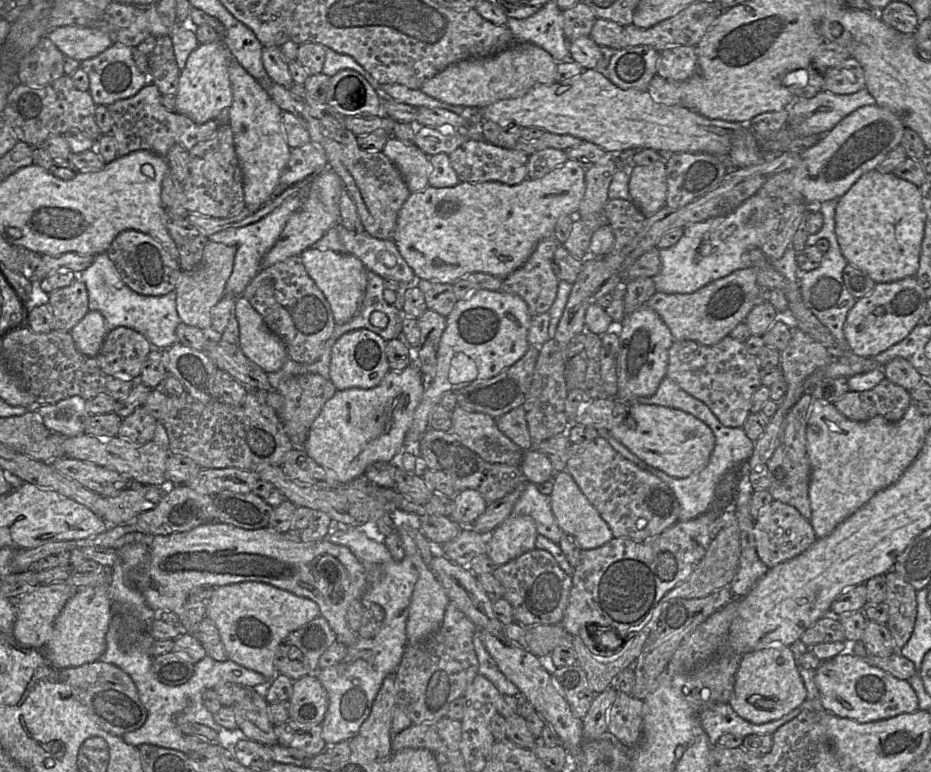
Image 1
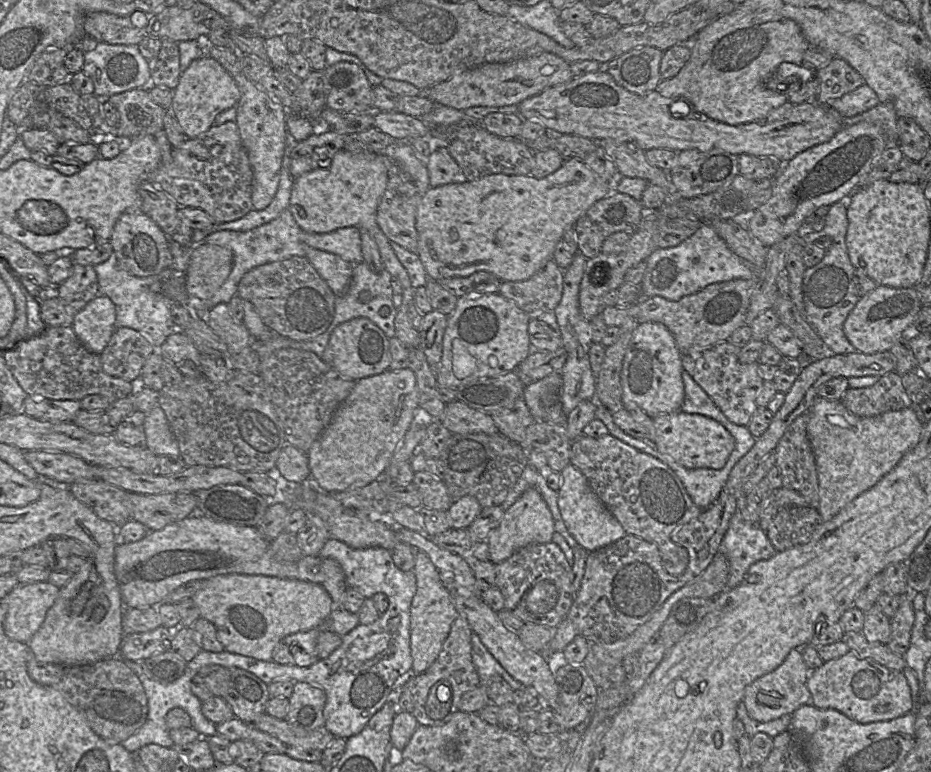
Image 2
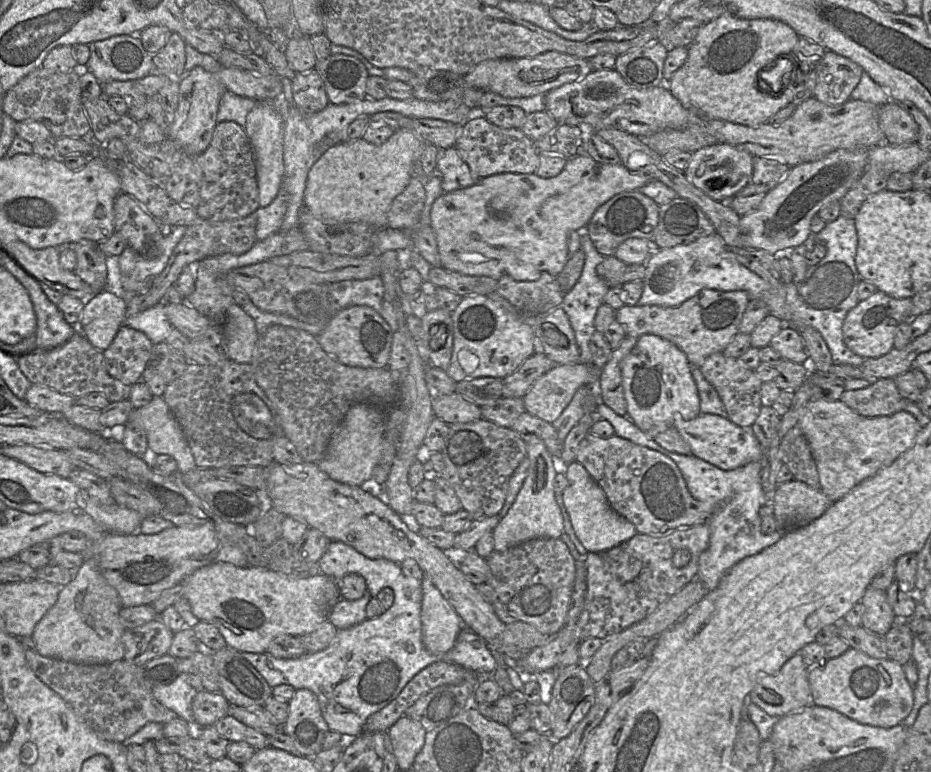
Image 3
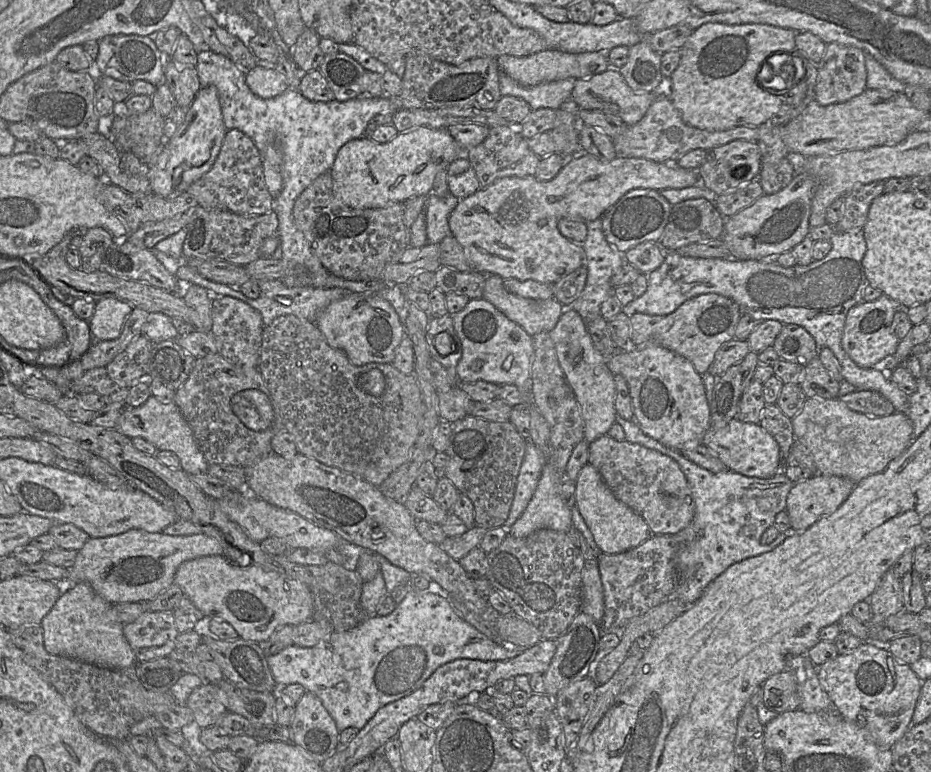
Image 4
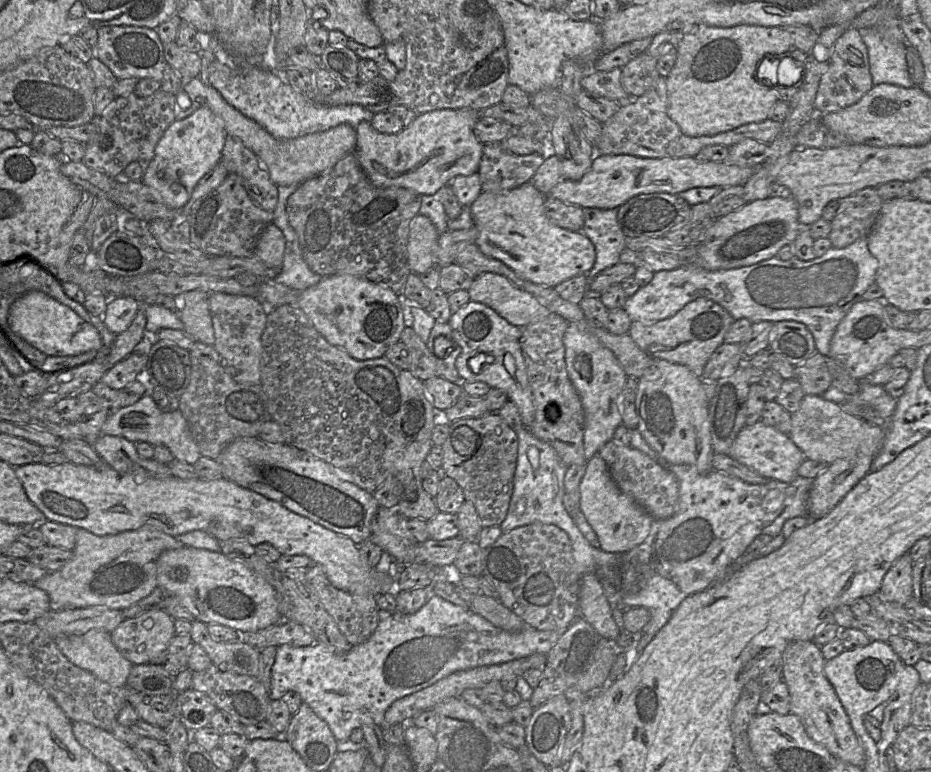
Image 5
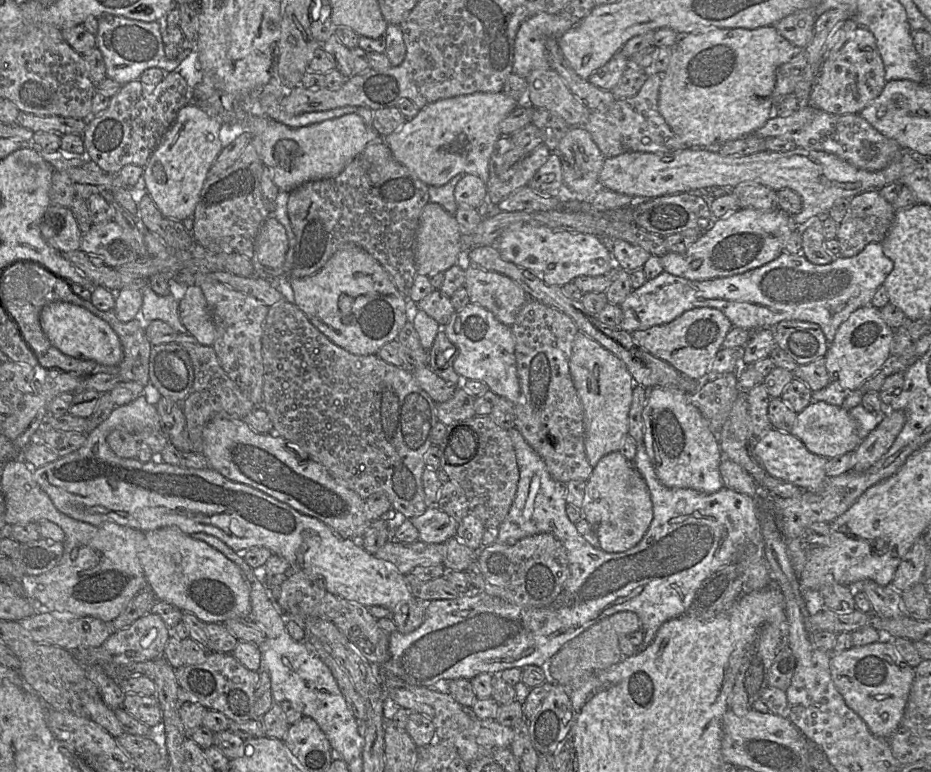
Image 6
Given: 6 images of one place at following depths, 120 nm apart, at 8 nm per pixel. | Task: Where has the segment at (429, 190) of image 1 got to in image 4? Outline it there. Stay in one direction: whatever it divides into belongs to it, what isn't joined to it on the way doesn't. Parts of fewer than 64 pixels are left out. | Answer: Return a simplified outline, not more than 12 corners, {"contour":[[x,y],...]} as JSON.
{"contour":[[580,152],[549,181],[504,177],[459,200],[474,271],[554,284],[582,265],[562,218],[601,218],[632,189],[697,169]]}

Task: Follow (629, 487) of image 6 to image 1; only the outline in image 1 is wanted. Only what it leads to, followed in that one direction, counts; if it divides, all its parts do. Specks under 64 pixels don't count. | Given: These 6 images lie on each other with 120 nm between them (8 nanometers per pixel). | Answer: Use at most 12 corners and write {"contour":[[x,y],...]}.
{"contour":[[566,470],[555,474],[552,512],[582,550],[614,538]]}

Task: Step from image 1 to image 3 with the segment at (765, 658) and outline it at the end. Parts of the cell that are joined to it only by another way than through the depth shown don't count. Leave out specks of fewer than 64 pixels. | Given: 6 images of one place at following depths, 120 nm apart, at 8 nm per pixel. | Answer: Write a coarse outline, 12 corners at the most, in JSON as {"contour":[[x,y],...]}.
{"contour":[[800,653],[749,694],[769,716],[812,705],[809,668]]}

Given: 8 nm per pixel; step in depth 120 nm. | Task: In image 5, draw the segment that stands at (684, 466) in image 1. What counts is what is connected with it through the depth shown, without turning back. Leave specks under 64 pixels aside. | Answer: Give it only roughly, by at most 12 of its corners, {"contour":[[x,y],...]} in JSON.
{"contour":[[761,421],[729,456],[766,480],[793,481],[806,460],[789,435]]}

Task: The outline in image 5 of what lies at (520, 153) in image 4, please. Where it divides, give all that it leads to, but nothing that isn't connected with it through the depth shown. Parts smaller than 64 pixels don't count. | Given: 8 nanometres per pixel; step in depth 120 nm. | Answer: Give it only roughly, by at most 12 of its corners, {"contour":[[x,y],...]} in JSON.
{"contour":[[485,144],[482,191],[502,193],[530,182],[542,153],[515,155]]}

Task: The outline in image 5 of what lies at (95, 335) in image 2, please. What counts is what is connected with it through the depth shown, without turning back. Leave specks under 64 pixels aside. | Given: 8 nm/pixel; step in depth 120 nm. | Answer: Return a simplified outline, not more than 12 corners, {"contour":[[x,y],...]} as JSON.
{"contour":[[132,297],[109,299],[102,315],[109,331],[128,328],[140,307]]}

